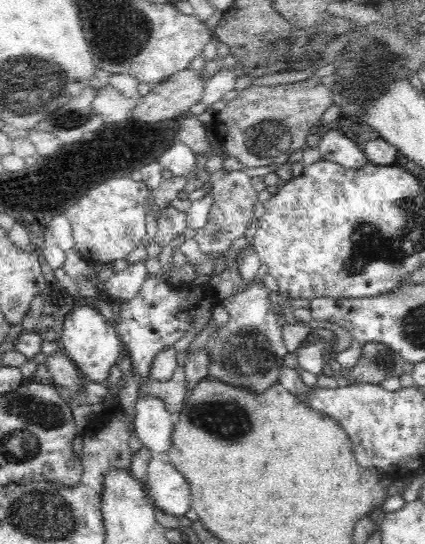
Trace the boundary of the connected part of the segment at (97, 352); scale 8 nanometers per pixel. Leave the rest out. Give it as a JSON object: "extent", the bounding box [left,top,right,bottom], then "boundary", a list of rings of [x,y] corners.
{"extent":[58,305,123,383],"boundary":[[[75,305],[66,313],[63,322],[63,333],[58,336],[58,344],[67,356],[75,362],[85,382],[99,383],[109,376],[109,370],[123,352],[122,342],[119,340],[116,328],[111,325],[96,307],[89,305]]]}

